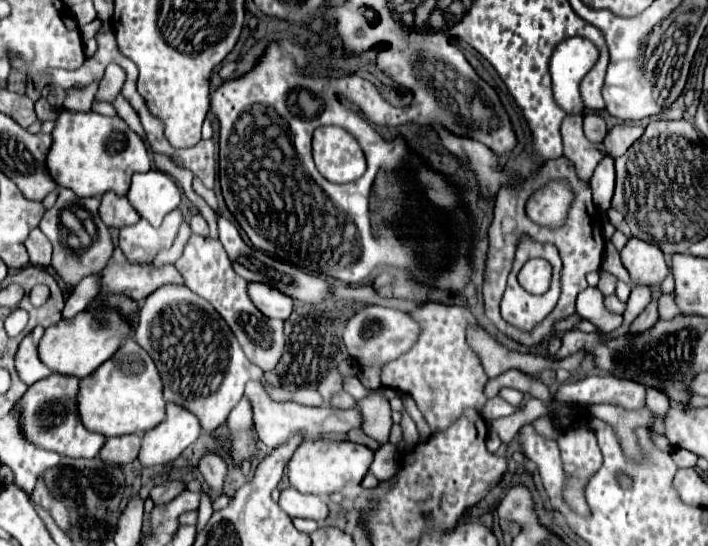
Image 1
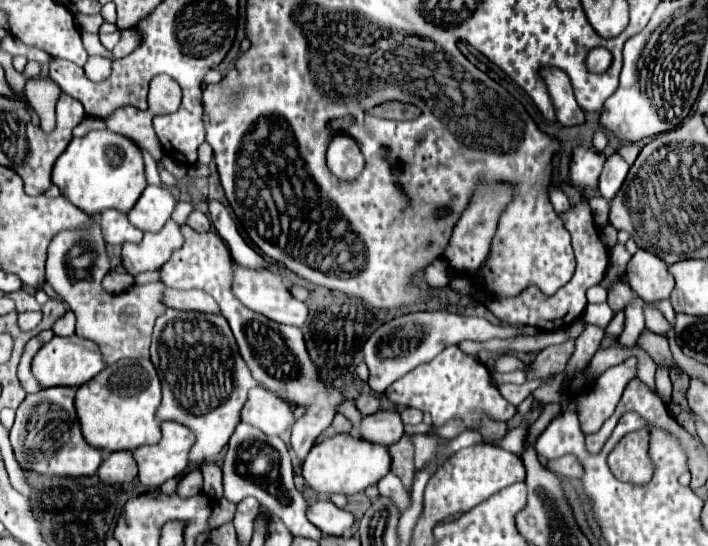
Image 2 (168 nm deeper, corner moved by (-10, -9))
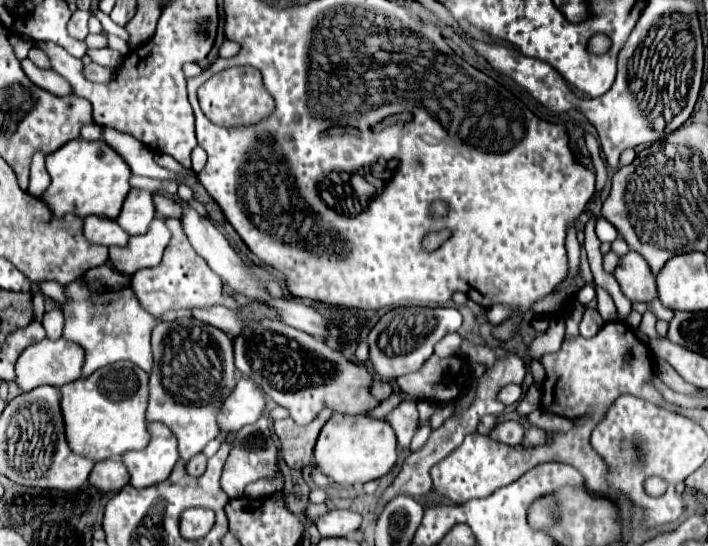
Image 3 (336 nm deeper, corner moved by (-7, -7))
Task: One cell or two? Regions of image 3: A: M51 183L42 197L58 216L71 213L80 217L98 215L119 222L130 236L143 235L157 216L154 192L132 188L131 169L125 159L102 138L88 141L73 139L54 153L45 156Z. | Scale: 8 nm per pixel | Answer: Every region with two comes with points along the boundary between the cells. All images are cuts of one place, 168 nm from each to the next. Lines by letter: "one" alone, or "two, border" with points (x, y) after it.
A: two, border (132, 188), (127, 193), (116, 220)

